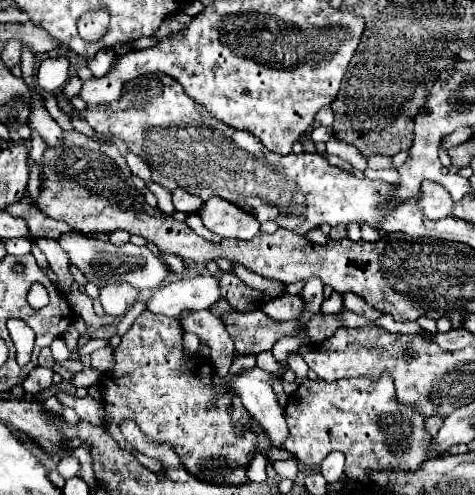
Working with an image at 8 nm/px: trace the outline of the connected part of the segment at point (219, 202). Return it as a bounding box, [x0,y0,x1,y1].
[198,196,260,240]

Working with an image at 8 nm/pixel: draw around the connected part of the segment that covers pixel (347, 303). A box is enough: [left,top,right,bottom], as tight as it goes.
[342,292,380,320]

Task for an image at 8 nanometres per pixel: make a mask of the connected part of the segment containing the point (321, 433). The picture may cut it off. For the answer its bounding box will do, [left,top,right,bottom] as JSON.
[282,374,432,478]

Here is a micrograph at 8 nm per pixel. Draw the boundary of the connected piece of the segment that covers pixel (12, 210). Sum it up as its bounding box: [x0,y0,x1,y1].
[4,198,70,238]

